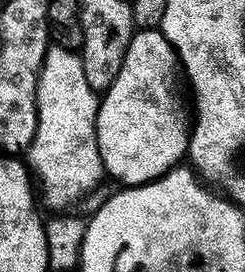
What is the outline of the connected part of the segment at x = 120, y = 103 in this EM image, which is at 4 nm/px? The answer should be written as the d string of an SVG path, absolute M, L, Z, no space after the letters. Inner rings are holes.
M143 28L133 32L122 69L114 77L114 85L103 92L99 100L100 108L96 114L96 140L104 170L124 187L139 187L142 183L153 183L167 175L187 156L190 134L190 115L184 112L184 103L180 100L180 87L176 84L178 60L176 50L166 41L157 28Z

